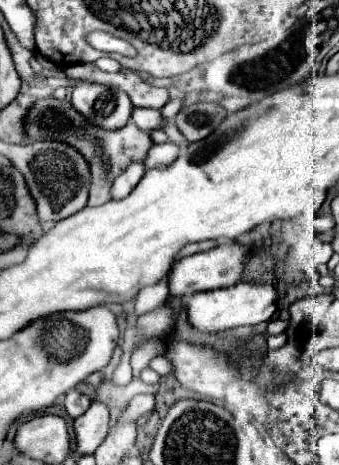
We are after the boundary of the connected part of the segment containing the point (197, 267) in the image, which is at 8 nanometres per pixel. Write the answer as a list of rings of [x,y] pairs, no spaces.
[[[229,242],[221,244],[213,250],[199,252],[193,256],[185,256],[183,260],[177,260],[169,272],[169,294],[171,296],[187,296],[195,292],[207,292],[207,290],[217,290],[217,288],[229,288],[239,282],[241,272],[243,272],[243,260],[247,260],[245,248]]]

